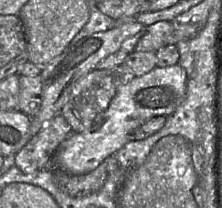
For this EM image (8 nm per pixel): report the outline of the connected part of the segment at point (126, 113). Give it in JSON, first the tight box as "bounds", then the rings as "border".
{"bounds":[52,64,186,175],"border":[[[179,64],[155,67],[142,76],[135,76],[118,88],[108,108],[94,119],[89,129],[71,133],[59,145],[52,157],[52,166],[74,175],[93,171],[122,148],[129,141],[129,135],[140,125],[155,116],[171,115],[185,98],[186,82],[186,71]]]}

